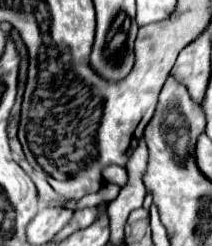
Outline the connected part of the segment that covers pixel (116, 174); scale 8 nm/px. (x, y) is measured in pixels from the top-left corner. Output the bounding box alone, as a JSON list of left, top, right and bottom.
[103,166,127,186]

